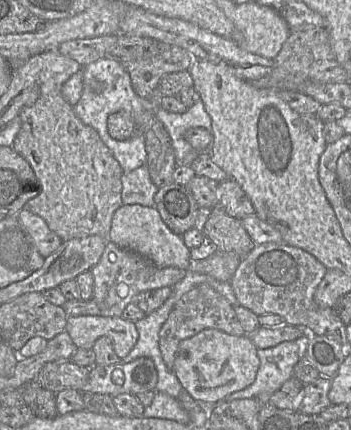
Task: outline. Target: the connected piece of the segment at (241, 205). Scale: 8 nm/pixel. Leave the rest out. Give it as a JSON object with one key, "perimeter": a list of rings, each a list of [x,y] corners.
{"perimeter":[[[233,179],[218,184],[218,205],[229,216],[240,220],[255,214],[249,197]]]}

